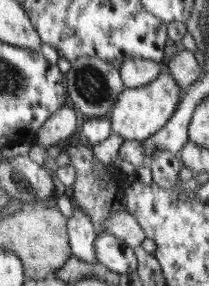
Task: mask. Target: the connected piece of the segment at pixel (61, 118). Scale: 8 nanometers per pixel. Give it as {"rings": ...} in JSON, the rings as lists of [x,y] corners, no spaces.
{"rings":[[[66,105],[50,115],[37,132],[36,144],[42,148],[56,146],[58,142],[78,136],[82,117],[73,106]]]}

